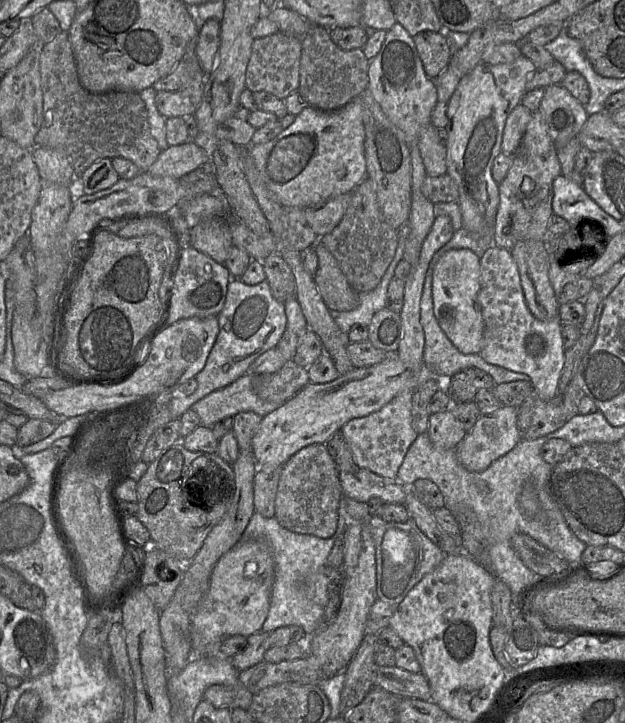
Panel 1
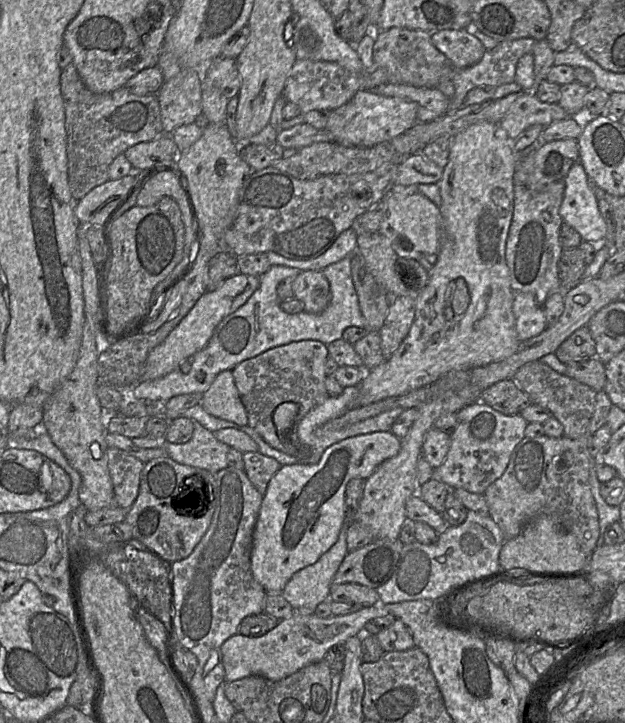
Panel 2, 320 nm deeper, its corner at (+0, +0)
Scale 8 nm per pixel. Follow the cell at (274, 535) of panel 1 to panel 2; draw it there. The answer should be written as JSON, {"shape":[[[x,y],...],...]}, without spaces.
{"shape":[[[345,515],[337,541],[332,545],[332,547],[322,554],[314,564],[294,573],[286,584],[282,591],[282,595],[290,603],[296,613],[312,614],[320,603],[329,599],[332,579],[344,557],[348,553],[346,537],[349,526],[350,523],[347,521]]]}

